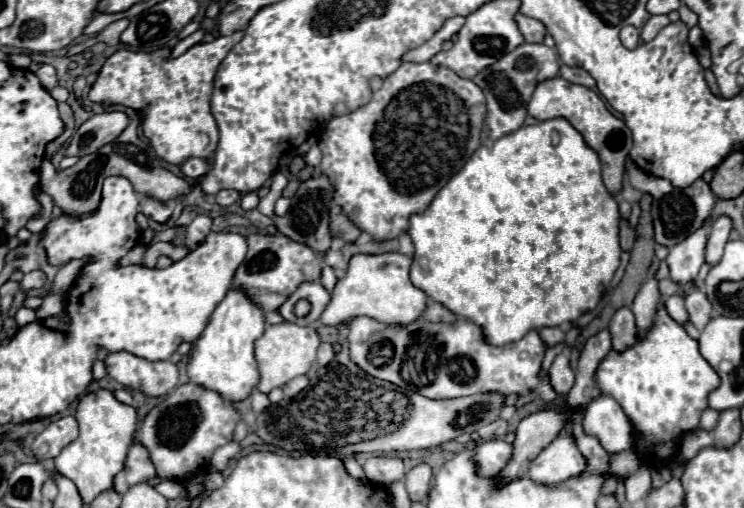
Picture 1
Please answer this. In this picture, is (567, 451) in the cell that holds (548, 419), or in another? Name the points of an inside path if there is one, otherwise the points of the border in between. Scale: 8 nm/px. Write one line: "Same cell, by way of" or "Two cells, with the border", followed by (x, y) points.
Two cells, with the border (527, 476), (532, 461), (559, 436)

